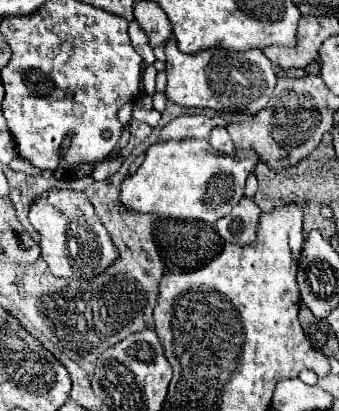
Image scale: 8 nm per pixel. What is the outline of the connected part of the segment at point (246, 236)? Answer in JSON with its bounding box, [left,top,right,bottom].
[217,197,261,243]

